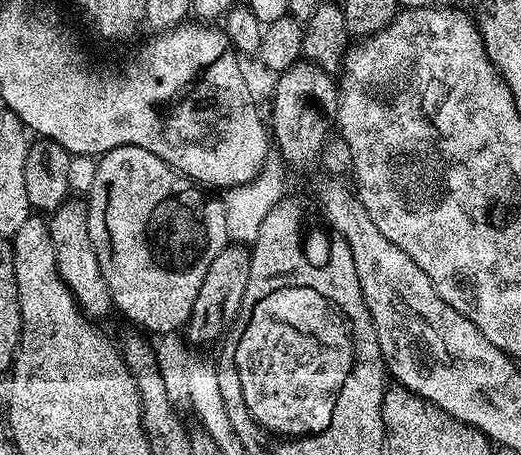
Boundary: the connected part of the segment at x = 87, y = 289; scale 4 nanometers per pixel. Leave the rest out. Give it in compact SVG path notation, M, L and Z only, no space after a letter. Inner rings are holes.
M67 198L63 204L49 217L52 246L56 250L56 266L60 270L60 278L72 290L84 315L95 322L102 322L114 303L108 290L108 282L104 282L104 274L100 274L100 262L96 262L96 246L92 246L92 238L88 234L88 214L86 200Z

